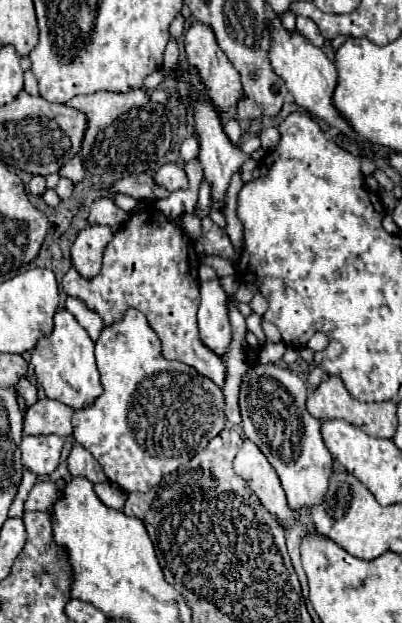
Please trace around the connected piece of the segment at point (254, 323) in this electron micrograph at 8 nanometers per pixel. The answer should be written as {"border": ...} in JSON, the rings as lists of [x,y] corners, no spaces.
{"border":[[[253,313],[251,316],[249,316],[249,318],[246,318],[246,325],[247,325],[247,329],[253,332],[255,336],[257,336],[259,342],[261,344],[265,344],[266,338],[261,327],[261,321],[262,321],[262,317]]]}

